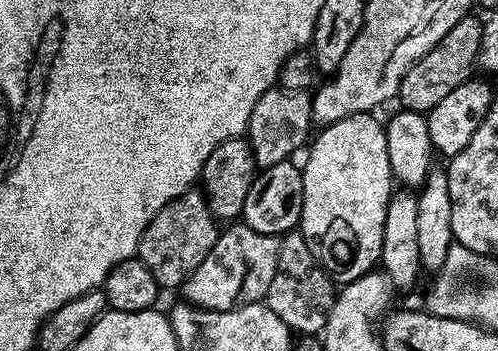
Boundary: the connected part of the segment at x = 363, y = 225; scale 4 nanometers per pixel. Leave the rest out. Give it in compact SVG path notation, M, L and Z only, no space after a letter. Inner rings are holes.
M371 113L355 114L323 127L319 133L311 139L307 147L308 159L302 162L304 199L298 229L304 235L306 244L310 244L310 252L314 252L321 266L337 283L343 284L369 273L380 260L382 224L386 224L386 204L394 189L386 144L386 126Z

